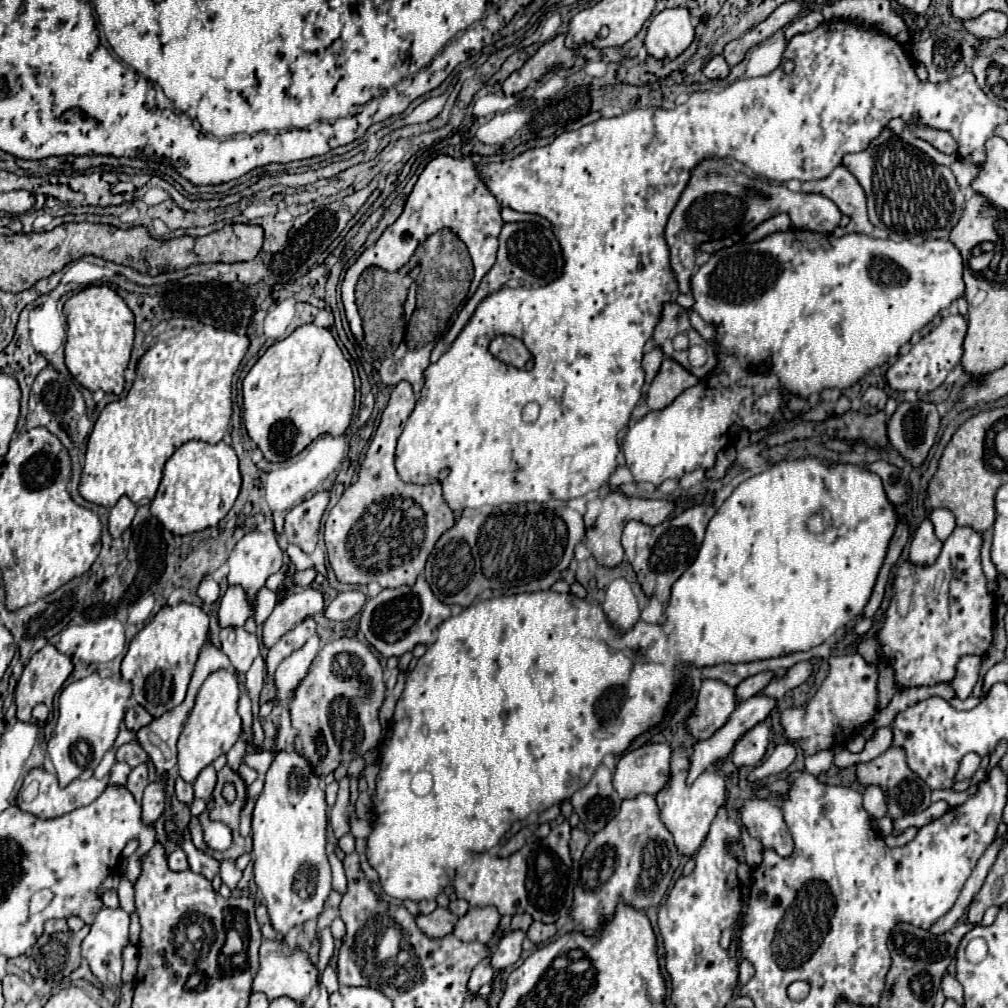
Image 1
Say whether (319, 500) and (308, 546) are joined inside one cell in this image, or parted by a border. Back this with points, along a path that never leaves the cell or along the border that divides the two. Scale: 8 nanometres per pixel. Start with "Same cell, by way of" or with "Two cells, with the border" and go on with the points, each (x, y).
Same cell, by way of (314, 523)

